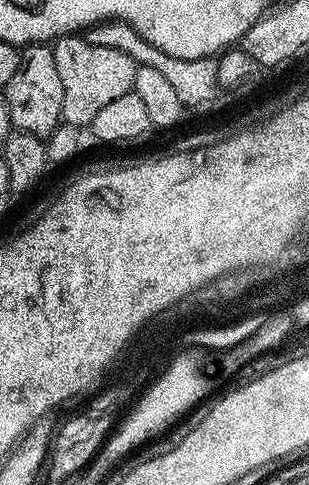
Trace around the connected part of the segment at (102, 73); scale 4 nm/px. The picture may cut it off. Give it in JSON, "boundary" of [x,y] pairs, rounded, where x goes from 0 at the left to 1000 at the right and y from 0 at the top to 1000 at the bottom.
{"boundary":[[[230,68],[172,82],[168,103],[181,118],[181,144],[194,148],[194,175],[207,175],[201,243],[217,256],[275,264],[311,241],[311,233],[337,225],[337,216],[434,186],[447,132],[414,118],[414,109],[388,109],[388,101],[337,101],[337,93],[298,93],[262,70]]]}

